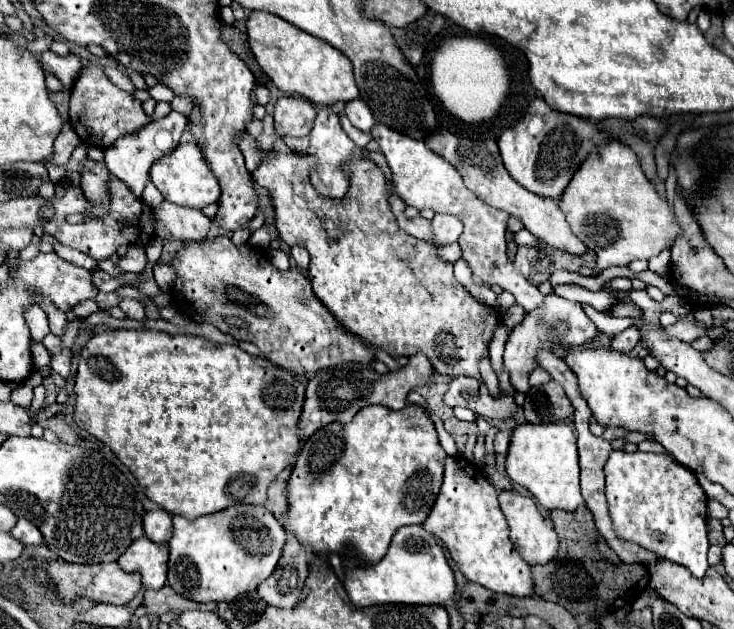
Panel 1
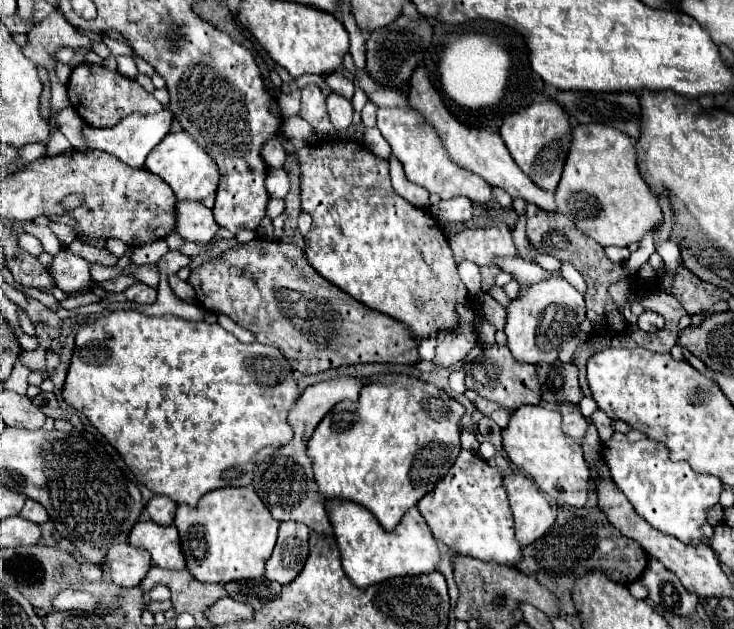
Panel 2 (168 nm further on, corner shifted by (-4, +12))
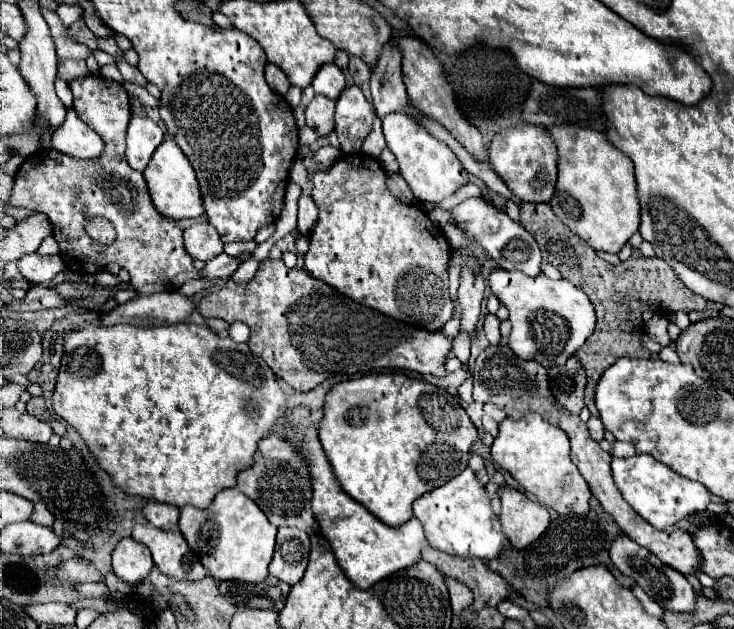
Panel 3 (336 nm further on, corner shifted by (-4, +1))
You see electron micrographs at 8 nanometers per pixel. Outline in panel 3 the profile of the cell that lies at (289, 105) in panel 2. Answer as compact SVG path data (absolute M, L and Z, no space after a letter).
M329 63L329 65L321 67L321 71L317 71L311 87L315 89L317 95L325 95L335 101L341 95L341 91L345 89L343 71L335 63Z

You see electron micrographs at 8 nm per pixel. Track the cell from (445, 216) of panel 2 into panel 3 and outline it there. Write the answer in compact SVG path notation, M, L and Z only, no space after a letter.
M481 197L465 199L457 207L453 207L449 213L451 213L451 223L455 223L465 233L469 233L477 243L481 243L487 249L487 253L493 257L499 269L507 269L507 271L517 269L527 273L529 277L541 275L541 253L535 239L519 223L511 221L507 213L495 209L491 203L487 203Z

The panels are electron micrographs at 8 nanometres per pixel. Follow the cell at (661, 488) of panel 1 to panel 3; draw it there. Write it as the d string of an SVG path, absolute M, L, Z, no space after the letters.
M633 455L627 459L613 457L611 469L613 469L613 479L625 501L657 531L667 531L671 527L677 527L679 521L685 521L687 517L699 511L707 511L707 505L711 503L711 493L707 487L675 473L671 467L663 465L653 455Z

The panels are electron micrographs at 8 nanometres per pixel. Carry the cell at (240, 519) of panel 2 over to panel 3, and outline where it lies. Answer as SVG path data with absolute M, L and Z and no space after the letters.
M237 487L219 491L213 503L203 511L195 507L183 507L179 531L183 533L191 551L201 559L207 575L211 575L215 581L263 583L267 579L267 567L273 557L277 529L267 521L265 513Z

